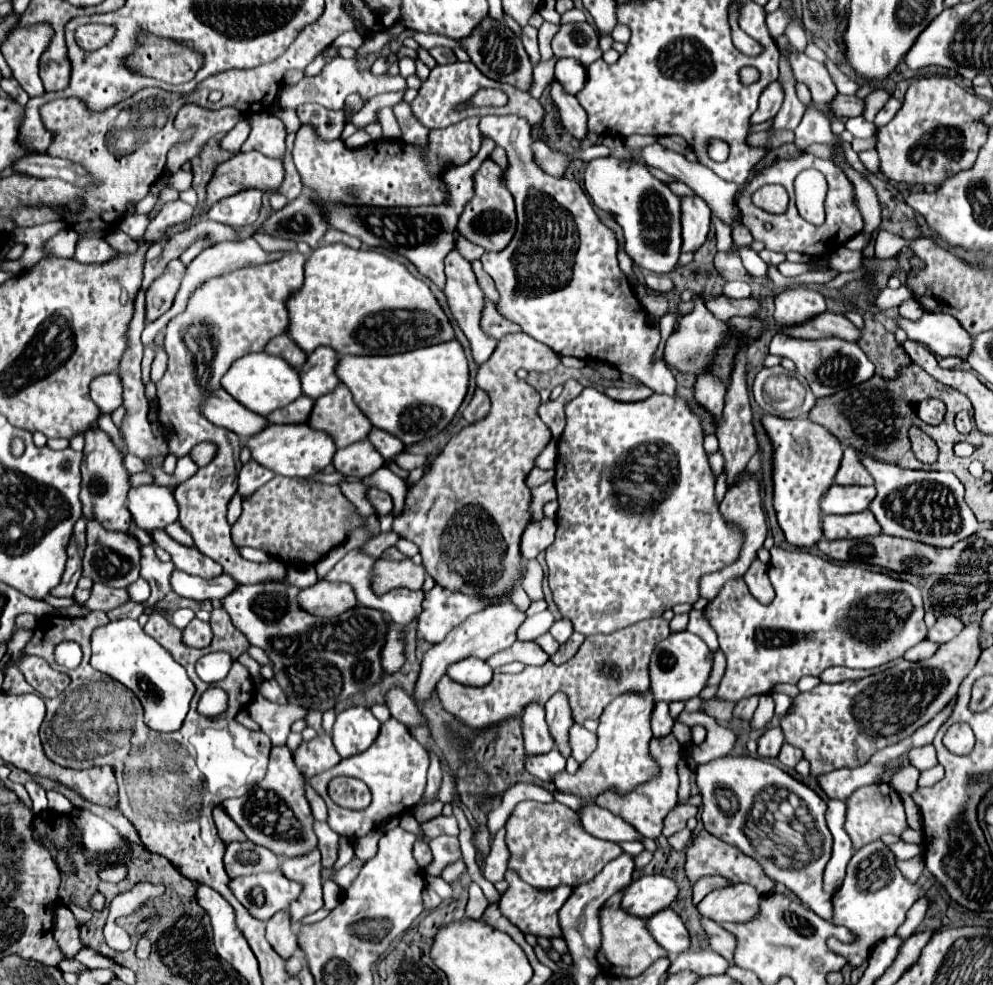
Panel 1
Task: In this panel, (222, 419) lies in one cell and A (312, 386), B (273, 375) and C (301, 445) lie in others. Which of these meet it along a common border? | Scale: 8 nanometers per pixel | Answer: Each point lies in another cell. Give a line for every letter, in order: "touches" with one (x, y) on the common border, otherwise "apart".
A: apart
B: touches (242, 404)
C: touches (257, 432)

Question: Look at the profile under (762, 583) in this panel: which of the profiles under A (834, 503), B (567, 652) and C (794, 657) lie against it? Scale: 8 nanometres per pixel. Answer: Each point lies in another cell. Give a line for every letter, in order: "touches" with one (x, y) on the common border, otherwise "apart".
A: apart
B: apart
C: touches (752, 593)

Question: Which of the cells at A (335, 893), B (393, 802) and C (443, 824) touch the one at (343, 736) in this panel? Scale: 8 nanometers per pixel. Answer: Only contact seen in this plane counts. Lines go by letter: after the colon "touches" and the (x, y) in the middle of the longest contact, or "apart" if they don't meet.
A: apart
B: touches (367, 748)
C: apart

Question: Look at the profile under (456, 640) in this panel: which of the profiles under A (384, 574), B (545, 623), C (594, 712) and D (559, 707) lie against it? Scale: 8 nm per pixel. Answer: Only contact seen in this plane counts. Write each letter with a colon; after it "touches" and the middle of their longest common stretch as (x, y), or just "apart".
A: apart
B: touches (518, 627)
C: touches (438, 682)
D: apart

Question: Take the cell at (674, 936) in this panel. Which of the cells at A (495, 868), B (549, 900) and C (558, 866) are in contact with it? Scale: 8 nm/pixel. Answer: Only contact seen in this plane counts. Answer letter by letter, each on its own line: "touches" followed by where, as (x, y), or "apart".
A: apart
B: apart
C: apart

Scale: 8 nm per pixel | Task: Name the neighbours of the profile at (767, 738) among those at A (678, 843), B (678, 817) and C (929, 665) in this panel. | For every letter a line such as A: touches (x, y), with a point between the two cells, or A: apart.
A: apart
B: apart
C: touches (782, 733)

